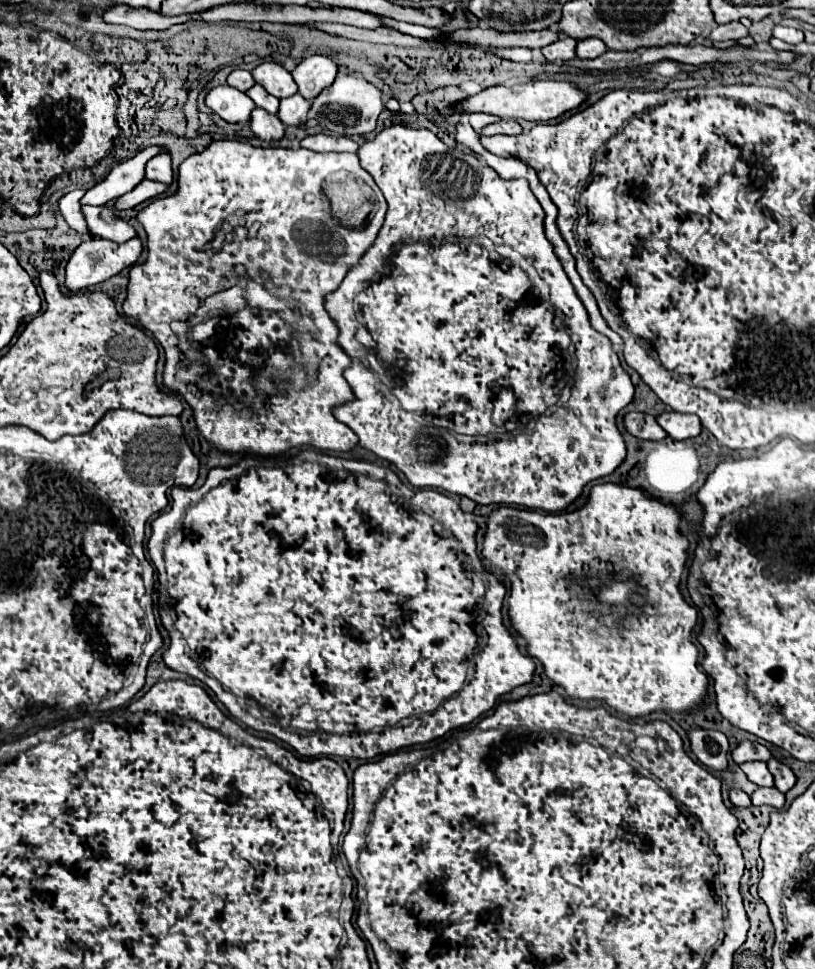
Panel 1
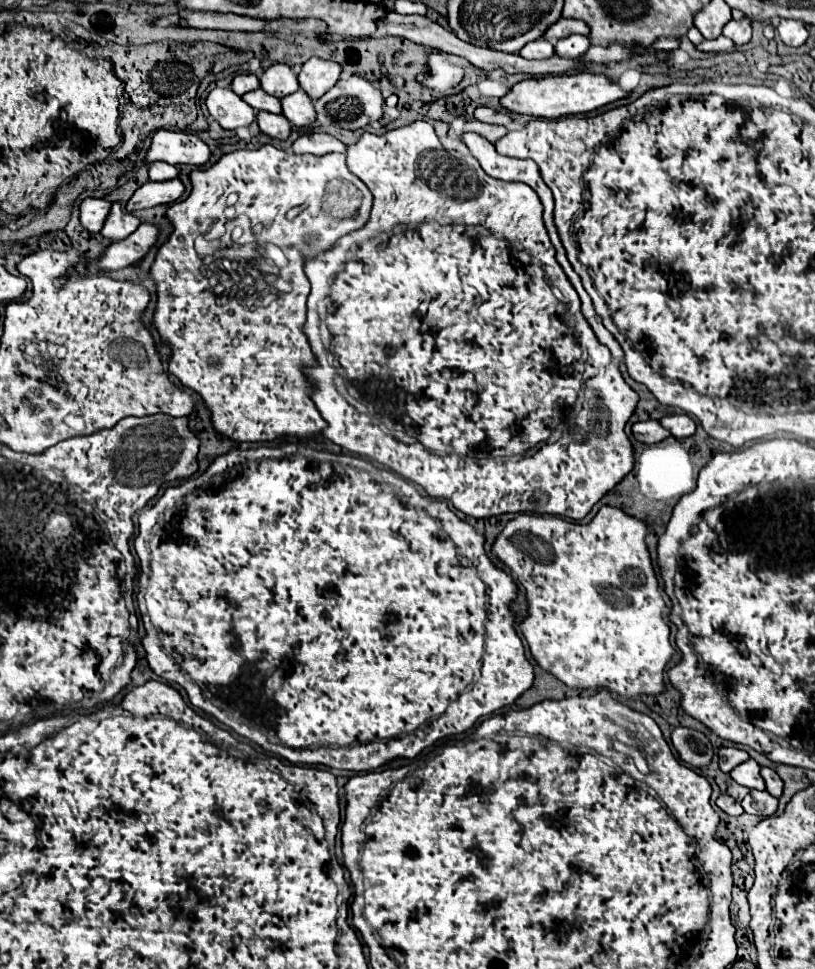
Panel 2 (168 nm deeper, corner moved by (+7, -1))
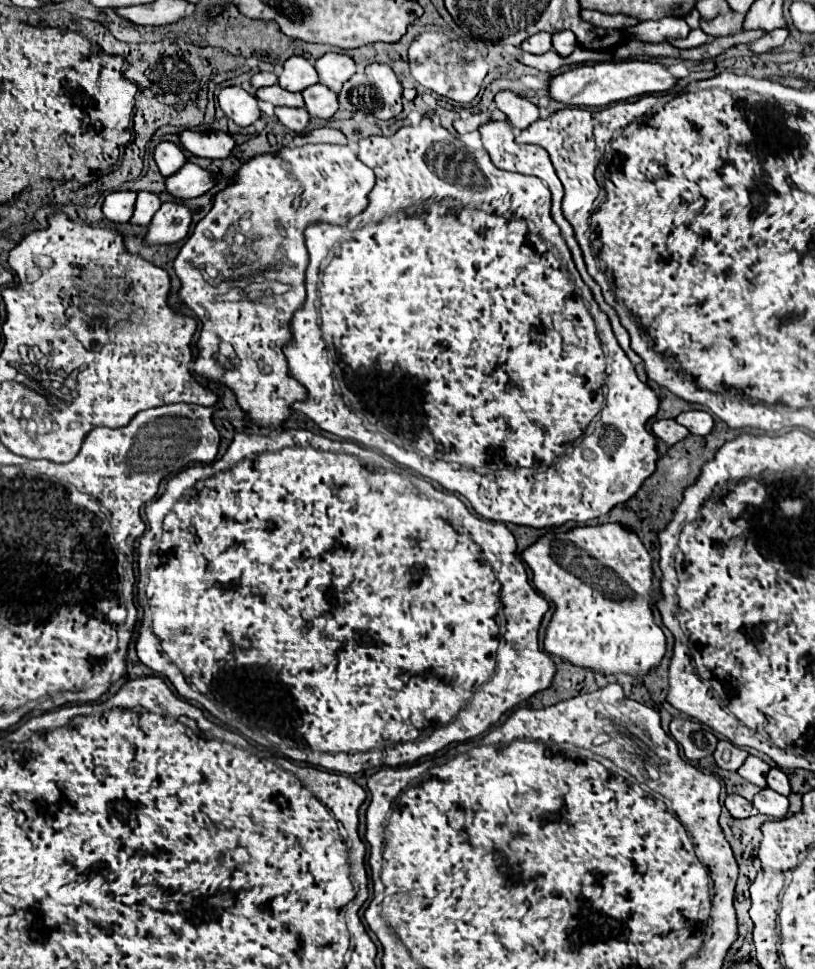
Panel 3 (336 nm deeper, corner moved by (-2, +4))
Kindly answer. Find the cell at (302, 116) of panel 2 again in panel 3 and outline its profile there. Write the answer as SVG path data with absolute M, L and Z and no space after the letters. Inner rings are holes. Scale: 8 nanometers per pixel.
M320 83L304 89L302 97L304 97L306 111L310 113L310 117L330 119L336 113L336 109L338 109L336 93L332 93L328 87L324 87Z

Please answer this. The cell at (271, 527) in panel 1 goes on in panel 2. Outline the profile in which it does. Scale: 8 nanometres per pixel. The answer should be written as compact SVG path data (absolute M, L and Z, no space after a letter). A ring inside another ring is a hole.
M285 446L279 448L279 452L281 454L277 454L277 448L267 448L265 456L253 458L253 448L247 448L247 450L231 450L223 456L217 456L201 476L189 478L177 486L169 486L151 508L139 512L139 536L135 538L133 546L139 558L149 558L149 568L151 568L149 586L145 590L145 604L149 616L143 604L141 588L137 594L139 612L145 624L145 636L141 644L145 648L145 658L149 662L149 668L157 676L185 688L191 704L203 710L207 716L217 718L219 722L235 730L239 736L259 744L267 752L273 752L289 760L291 764L321 764L327 768L353 770L353 772L371 772L397 758L415 758L423 748L433 746L445 737L456 736L473 728L481 716L493 714L495 710L513 704L525 690L531 688L535 672L529 660L525 658L525 648L513 626L515 614L509 608L509 600L517 598L517 586L513 578L505 570L497 568L485 554L483 534L479 534L471 524L459 520L455 512L449 510L445 500L419 494L413 484L409 484L395 472L377 468L381 466L377 462L363 460L362 457L345 456L345 454L331 454L313 448ZM371 462L377 466L373 466ZM485 622L487 622L487 644L485 644ZM151 628L157 630L159 640L157 636L151 634ZM159 642L163 642L163 648L159 648ZM483 644L485 644L485 652L483 652ZM163 650L167 650L167 654L171 656L167 656ZM175 662L179 662L179 666L183 666L187 674L181 672ZM199 686L215 690L215 694L221 700L235 706L245 718L249 718L255 728L273 730L277 734L279 744L271 744L261 732L241 722L235 722L223 710L215 708L209 700L203 698ZM375 738L381 740L375 742ZM285 746L291 746L293 750ZM327 746L331 746L331 750L327 750ZM315 748L323 748L323 750L315 750Z

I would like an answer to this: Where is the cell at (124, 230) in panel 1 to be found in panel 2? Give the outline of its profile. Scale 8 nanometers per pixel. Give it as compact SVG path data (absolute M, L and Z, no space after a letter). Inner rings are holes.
M115 202L105 220L101 234L109 240L123 240L129 234L133 234L139 224L141 224L141 220L133 212L125 210L125 206L121 202Z

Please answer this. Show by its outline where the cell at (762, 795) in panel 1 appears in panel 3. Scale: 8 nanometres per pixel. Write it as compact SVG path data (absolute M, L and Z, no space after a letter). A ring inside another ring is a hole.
M770 787L760 789L760 793L754 795L752 803L760 813L776 817L776 819L782 819L788 813L788 799L784 795L780 795L780 793L772 791Z

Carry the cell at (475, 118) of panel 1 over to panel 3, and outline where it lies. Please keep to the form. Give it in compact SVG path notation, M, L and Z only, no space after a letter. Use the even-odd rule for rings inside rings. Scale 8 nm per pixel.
M500 91L494 97L494 103L502 113L506 113L508 121L518 129L526 129L530 123L538 119L538 107L512 91Z

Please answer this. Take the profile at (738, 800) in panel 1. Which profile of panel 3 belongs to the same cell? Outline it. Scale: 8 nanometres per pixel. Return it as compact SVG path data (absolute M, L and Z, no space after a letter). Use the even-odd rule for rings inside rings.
M728 795L726 801L724 801L724 805L728 807L730 815L732 817L738 817L738 819L744 819L744 817L750 817L750 815L756 815L758 813L754 809L754 805L748 799L740 797L740 795Z

